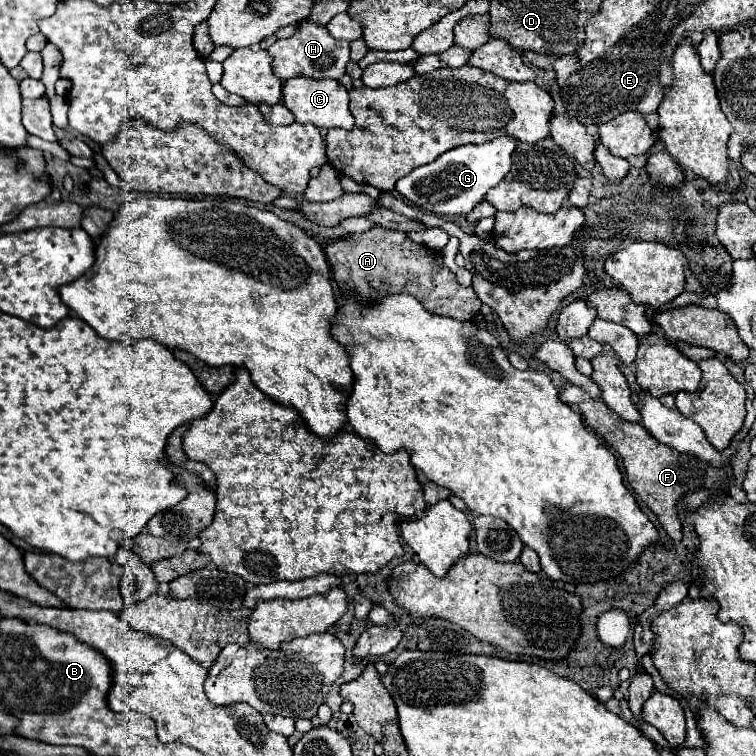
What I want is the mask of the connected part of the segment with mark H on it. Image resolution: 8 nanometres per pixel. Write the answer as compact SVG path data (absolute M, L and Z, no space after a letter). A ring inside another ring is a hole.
M310 19L302 21L292 37L278 39L268 51L274 57L274 73L282 81L288 81L298 75L312 79L340 79L346 73L346 65L350 61L350 43L334 39L324 25L318 25Z

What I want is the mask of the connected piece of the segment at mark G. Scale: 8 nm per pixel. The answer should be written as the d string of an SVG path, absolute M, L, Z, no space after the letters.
M496 137L494 141L482 145L454 147L442 153L438 159L424 167L416 167L412 173L396 183L396 191L408 199L412 205L436 215L468 215L510 171L510 155L516 147L514 137Z

